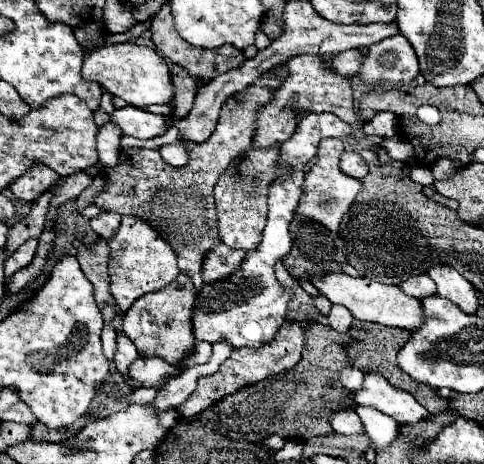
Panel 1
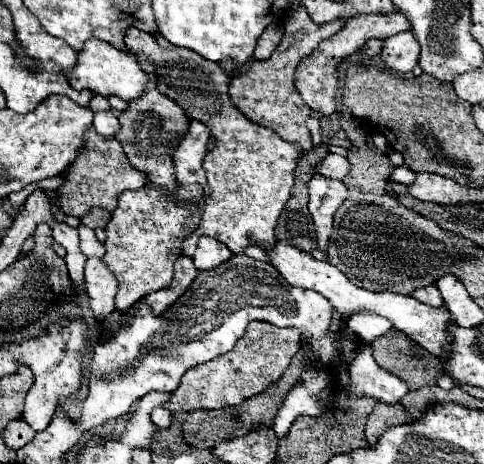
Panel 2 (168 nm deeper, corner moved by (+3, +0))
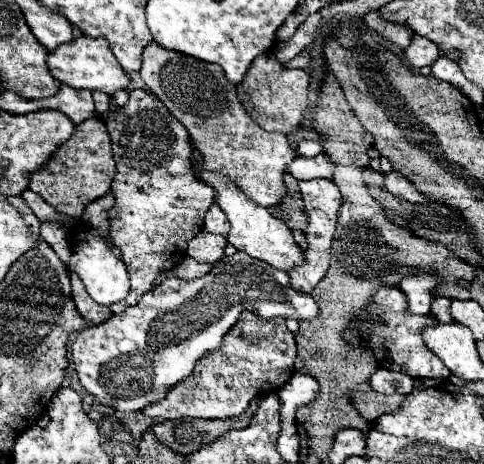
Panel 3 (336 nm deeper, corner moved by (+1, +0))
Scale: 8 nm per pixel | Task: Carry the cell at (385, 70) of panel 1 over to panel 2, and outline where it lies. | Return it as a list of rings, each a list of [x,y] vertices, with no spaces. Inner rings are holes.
[[[400,32],[384,40],[380,58],[394,72],[410,72],[418,64],[418,54],[420,54],[420,46],[414,34]]]

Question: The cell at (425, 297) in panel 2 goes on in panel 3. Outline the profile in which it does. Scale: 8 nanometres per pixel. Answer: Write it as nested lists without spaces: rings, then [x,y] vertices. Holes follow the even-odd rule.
[[[438,296],[434,302],[432,302],[432,310],[430,310],[440,322],[452,322],[452,316],[450,316],[450,300],[448,298],[442,298]]]

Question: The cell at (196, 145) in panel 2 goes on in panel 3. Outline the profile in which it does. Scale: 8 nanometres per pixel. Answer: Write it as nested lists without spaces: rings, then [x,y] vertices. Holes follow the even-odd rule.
[[[214,204],[206,218],[204,218],[204,230],[212,232],[212,234],[220,234],[220,236],[228,236],[230,232],[230,224],[226,220],[226,214],[222,214],[222,210],[218,208],[218,204]]]

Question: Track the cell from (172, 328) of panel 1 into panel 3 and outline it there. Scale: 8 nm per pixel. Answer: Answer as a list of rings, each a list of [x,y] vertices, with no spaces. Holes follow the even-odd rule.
[[[184,258],[182,264],[178,264],[174,270],[174,276],[176,278],[182,278],[182,280],[194,280],[194,278],[202,278],[208,274],[208,270],[212,268],[212,264],[200,264],[200,262],[194,262],[192,258]]]

